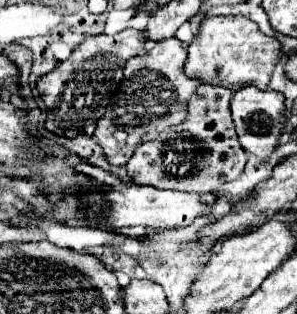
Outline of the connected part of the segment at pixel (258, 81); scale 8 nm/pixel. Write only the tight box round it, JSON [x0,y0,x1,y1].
[185,18,281,90]

